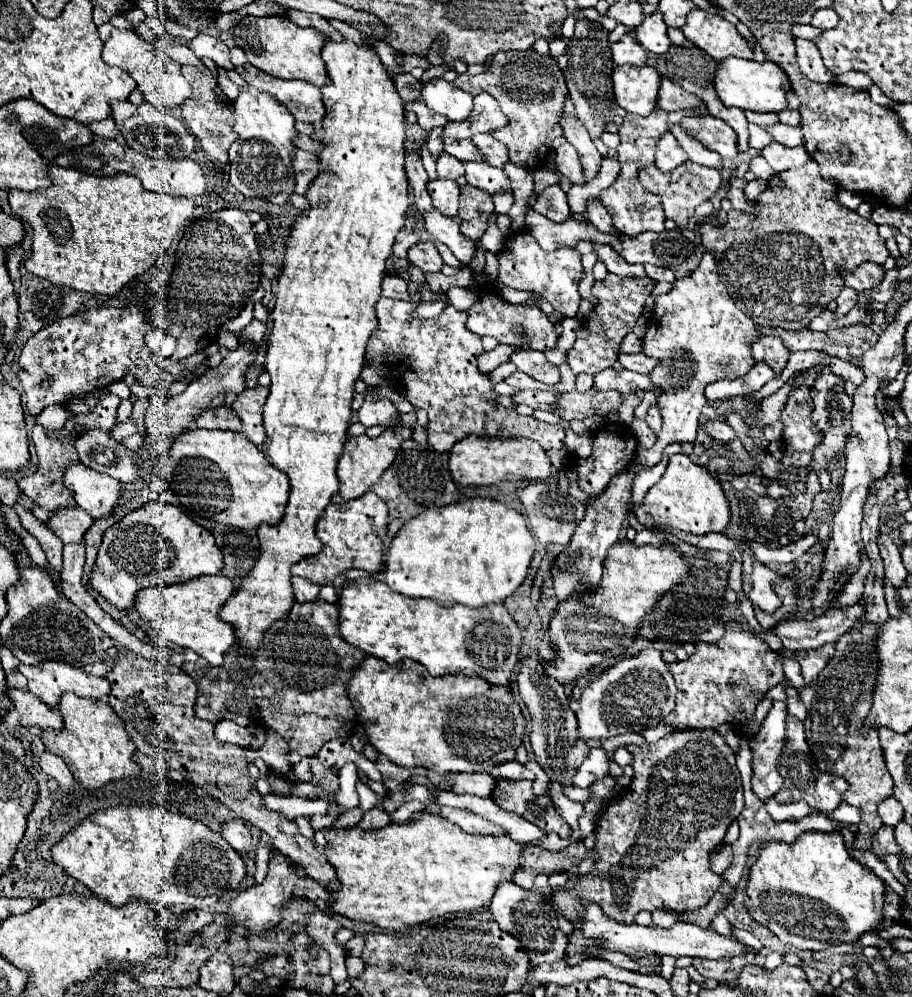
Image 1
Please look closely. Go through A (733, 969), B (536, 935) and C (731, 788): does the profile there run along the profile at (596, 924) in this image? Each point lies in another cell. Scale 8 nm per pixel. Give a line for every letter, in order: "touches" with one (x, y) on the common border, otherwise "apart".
A: touches (723, 957)
B: apart
C: touches (605, 914)

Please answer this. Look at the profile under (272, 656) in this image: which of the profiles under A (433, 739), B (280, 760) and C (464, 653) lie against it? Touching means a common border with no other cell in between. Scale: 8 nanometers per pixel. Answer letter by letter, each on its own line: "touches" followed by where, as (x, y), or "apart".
A: touches (347, 693)
B: touches (284, 739)
C: touches (342, 636)

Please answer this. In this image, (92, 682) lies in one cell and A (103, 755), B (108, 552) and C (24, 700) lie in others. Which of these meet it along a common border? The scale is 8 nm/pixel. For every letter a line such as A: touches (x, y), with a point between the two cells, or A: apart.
A: touches (80, 697)
B: apart
C: touches (41, 699)

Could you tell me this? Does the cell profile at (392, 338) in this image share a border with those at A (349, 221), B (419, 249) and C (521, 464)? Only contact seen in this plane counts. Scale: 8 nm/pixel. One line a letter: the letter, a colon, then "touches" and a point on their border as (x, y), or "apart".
A: touches (373, 333)
B: touches (418, 267)
C: touches (498, 437)

